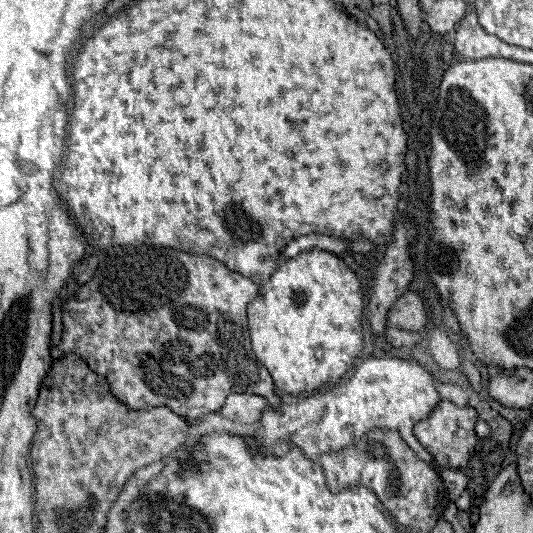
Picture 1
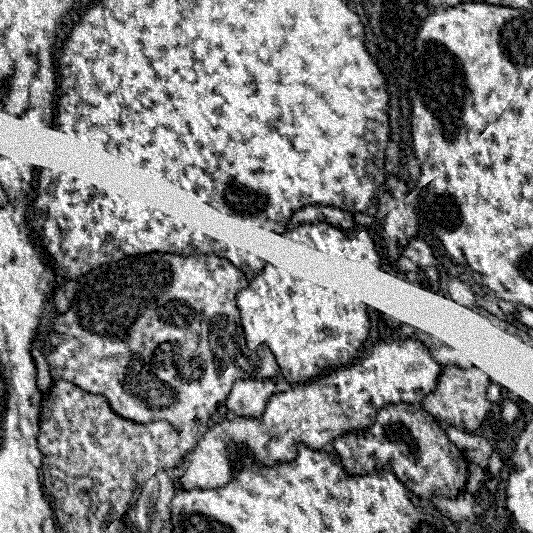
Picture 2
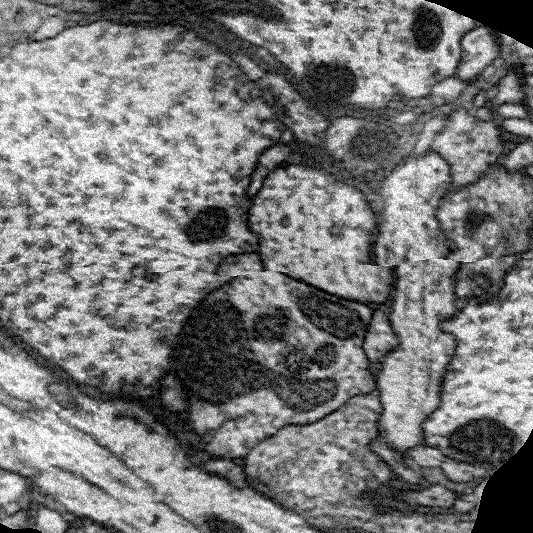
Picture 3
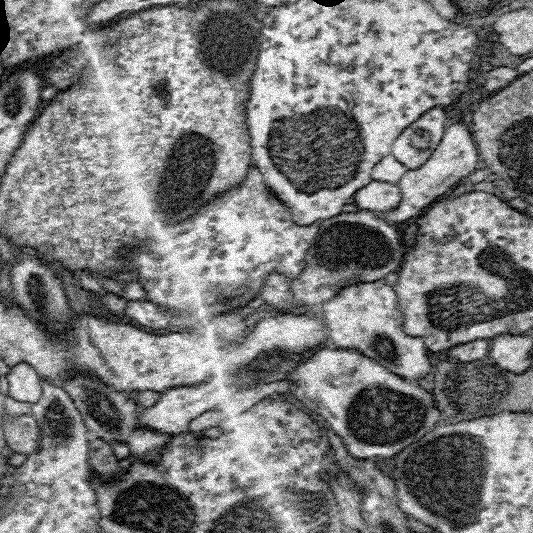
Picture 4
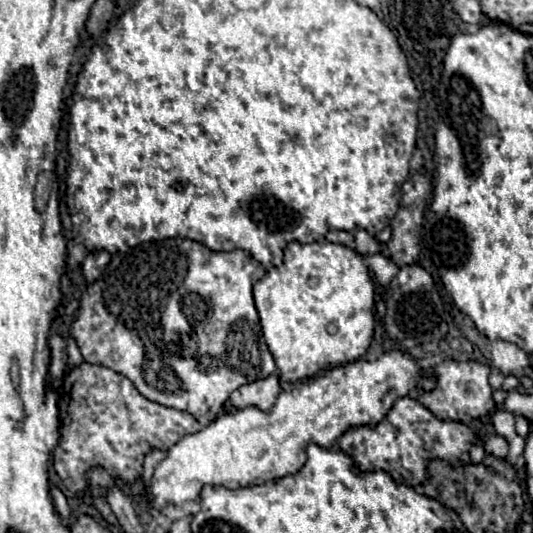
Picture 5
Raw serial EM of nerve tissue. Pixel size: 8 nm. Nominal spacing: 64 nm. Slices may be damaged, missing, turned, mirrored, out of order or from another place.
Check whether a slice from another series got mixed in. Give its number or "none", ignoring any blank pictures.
4

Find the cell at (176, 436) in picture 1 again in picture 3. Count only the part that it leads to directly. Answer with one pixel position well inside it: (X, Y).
(320, 467)

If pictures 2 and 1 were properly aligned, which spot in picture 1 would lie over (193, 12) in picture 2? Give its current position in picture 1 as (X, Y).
(232, 22)

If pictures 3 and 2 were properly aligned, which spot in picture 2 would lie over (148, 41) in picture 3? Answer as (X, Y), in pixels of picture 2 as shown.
(368, 66)

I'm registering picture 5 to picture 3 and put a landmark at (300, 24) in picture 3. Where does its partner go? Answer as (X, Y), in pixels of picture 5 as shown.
(479, 182)

